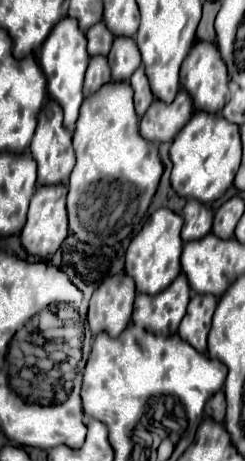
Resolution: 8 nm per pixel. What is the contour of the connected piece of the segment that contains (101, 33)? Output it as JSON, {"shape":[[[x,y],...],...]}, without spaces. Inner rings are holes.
{"shape":[[[102,21],[90,27],[90,31],[86,31],[86,37],[88,37],[90,55],[106,55],[114,39],[114,35],[108,31],[108,27]]]}

